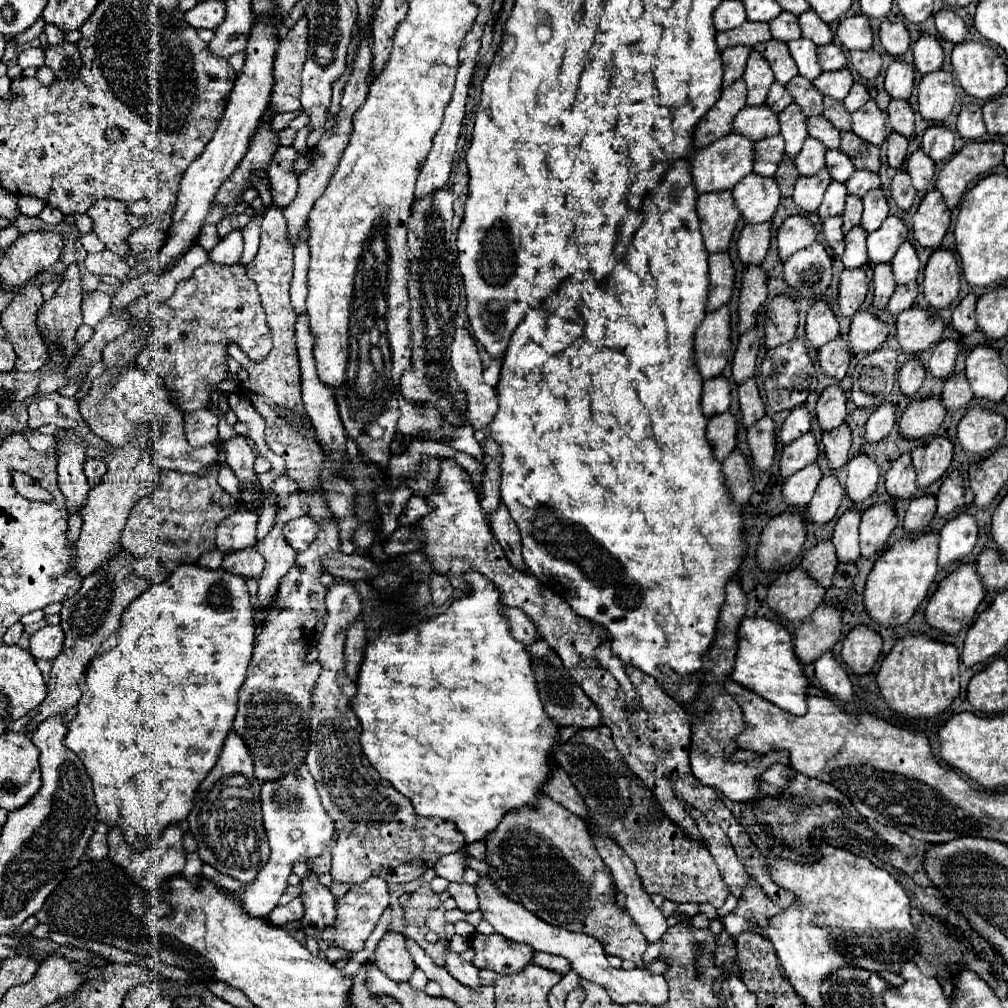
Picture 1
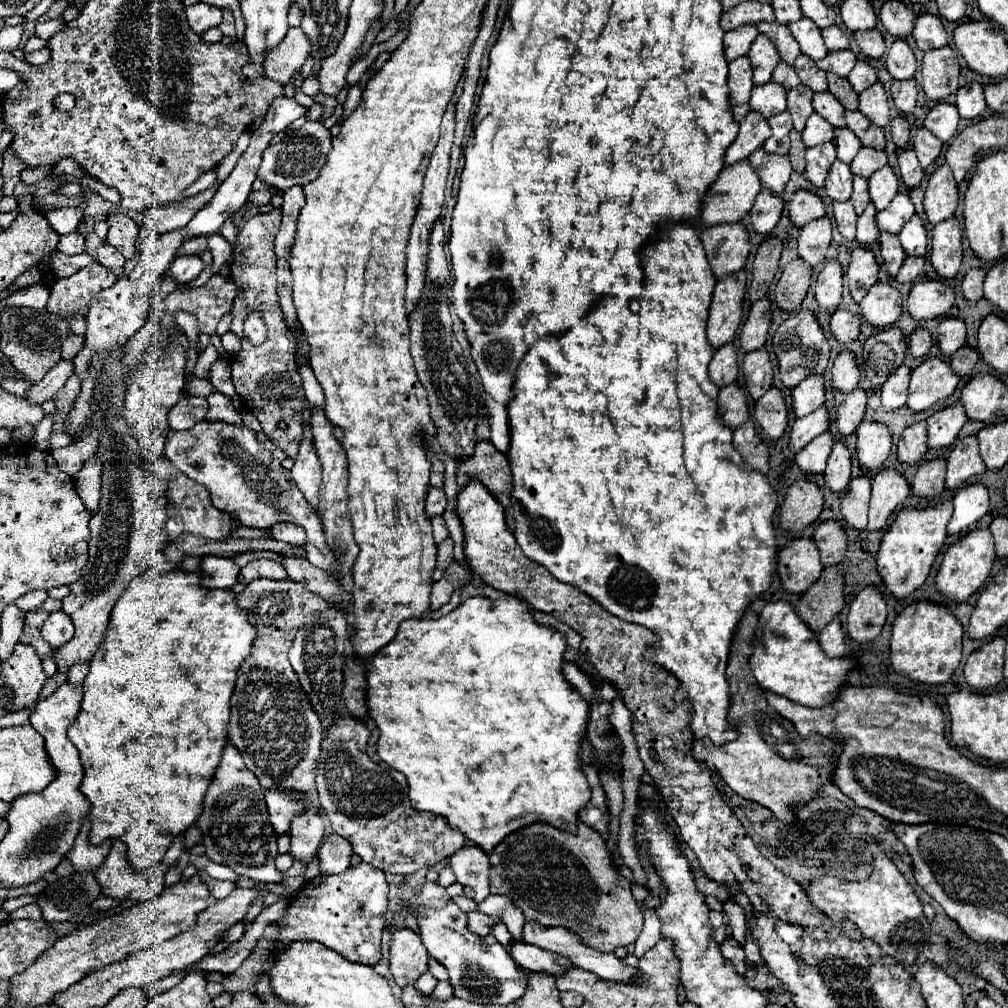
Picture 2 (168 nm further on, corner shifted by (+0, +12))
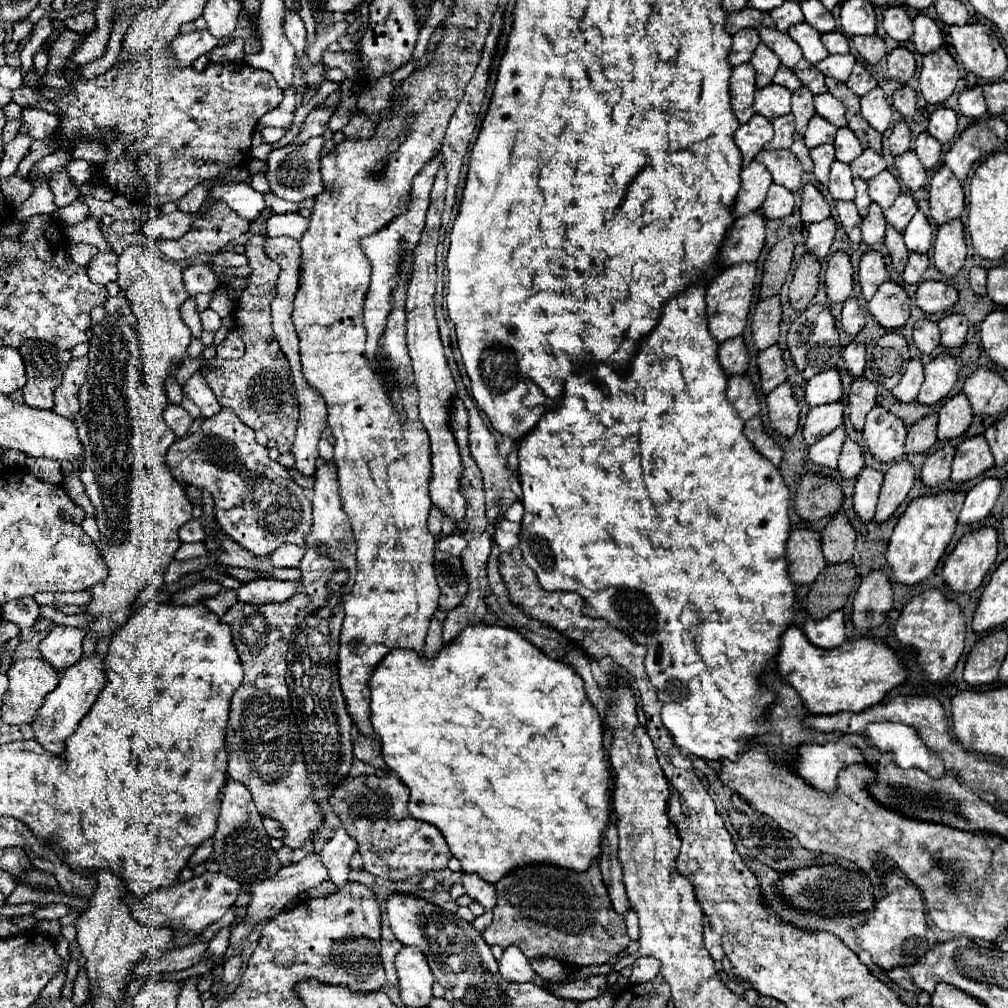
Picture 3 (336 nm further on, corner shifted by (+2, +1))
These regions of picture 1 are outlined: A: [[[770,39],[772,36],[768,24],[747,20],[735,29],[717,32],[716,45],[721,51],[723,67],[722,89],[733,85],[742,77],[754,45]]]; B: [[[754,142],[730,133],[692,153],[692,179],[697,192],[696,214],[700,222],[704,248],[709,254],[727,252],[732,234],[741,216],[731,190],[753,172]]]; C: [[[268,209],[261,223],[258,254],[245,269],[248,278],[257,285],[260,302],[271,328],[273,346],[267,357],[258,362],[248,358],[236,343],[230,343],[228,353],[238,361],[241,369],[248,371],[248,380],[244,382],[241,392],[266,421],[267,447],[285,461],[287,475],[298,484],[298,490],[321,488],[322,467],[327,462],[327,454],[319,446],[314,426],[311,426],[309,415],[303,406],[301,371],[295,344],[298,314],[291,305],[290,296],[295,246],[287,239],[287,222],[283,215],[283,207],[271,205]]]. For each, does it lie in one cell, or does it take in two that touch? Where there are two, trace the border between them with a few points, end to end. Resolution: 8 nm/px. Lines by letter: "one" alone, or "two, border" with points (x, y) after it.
A: two, border (752, 49), (748, 46), (739, 45), (731, 46), (721, 51)
B: two, border (730, 190), (713, 191), (697, 194)
C: one

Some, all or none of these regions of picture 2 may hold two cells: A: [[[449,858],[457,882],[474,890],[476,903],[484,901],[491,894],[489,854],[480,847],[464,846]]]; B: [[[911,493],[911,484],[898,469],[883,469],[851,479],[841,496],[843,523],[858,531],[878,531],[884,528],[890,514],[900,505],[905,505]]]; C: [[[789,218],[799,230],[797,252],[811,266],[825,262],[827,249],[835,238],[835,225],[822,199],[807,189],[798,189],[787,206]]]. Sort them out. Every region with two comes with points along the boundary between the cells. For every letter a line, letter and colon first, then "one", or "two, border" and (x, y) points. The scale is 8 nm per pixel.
A: one
B: two, border (872, 473), (866, 520), (867, 527)
C: two, border (828, 215), (810, 220), (800, 228)

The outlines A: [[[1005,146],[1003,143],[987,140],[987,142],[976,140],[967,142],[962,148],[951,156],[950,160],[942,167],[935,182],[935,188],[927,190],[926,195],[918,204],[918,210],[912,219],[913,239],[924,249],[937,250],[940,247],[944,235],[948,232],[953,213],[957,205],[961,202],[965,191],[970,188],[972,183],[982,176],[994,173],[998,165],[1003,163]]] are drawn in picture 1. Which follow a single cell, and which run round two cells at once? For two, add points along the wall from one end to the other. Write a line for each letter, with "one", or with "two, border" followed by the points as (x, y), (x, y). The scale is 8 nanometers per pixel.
A: two, border (935, 187), (940, 193), (945, 206), (952, 213)

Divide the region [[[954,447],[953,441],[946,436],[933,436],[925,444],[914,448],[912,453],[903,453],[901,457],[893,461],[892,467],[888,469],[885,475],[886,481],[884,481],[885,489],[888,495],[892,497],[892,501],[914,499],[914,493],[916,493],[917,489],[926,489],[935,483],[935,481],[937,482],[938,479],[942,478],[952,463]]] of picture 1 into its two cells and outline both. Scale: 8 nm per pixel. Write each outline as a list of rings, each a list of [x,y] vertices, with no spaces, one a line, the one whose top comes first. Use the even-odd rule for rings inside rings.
[[[933,436],[911,453],[912,466],[916,472],[917,489],[926,489],[942,478],[950,467],[953,457],[953,441]]]
[[[903,453],[885,475],[885,489],[892,501],[902,499],[914,499],[917,490],[916,472],[912,466],[911,453]]]

